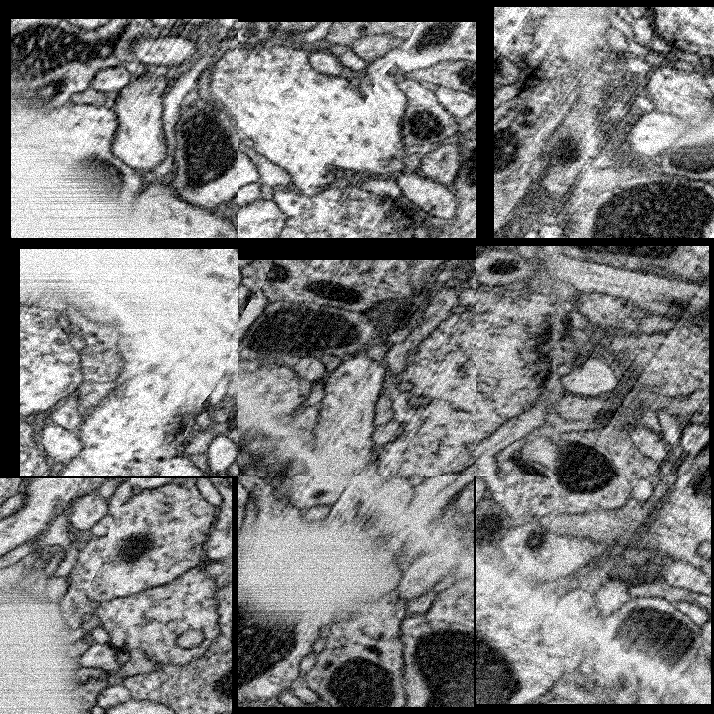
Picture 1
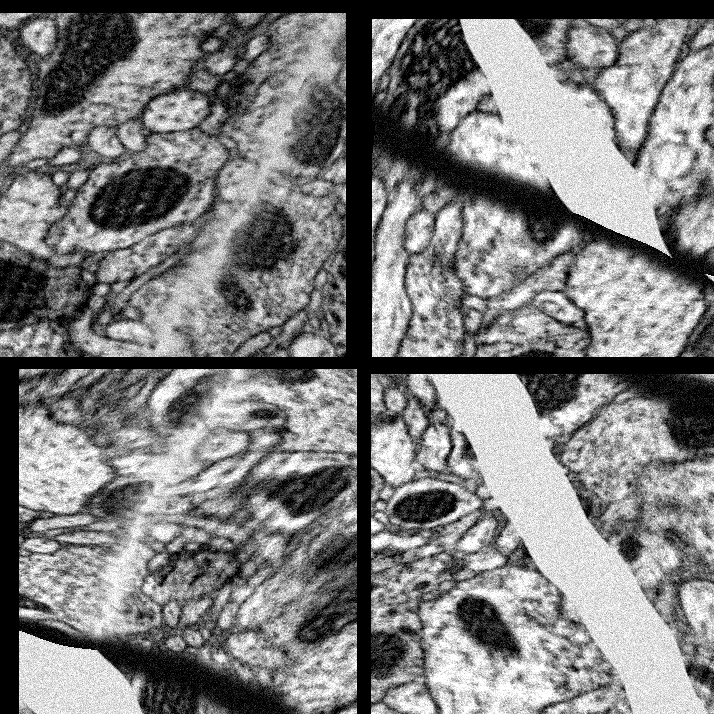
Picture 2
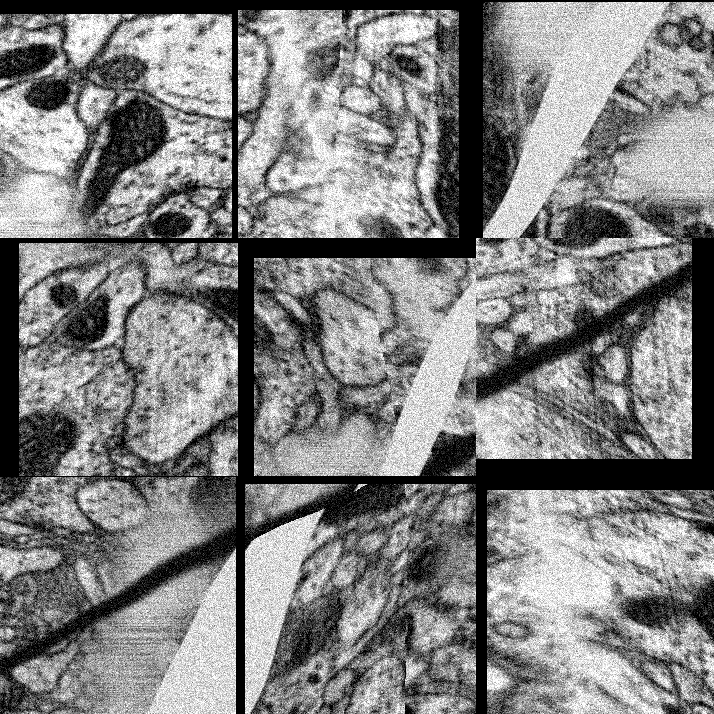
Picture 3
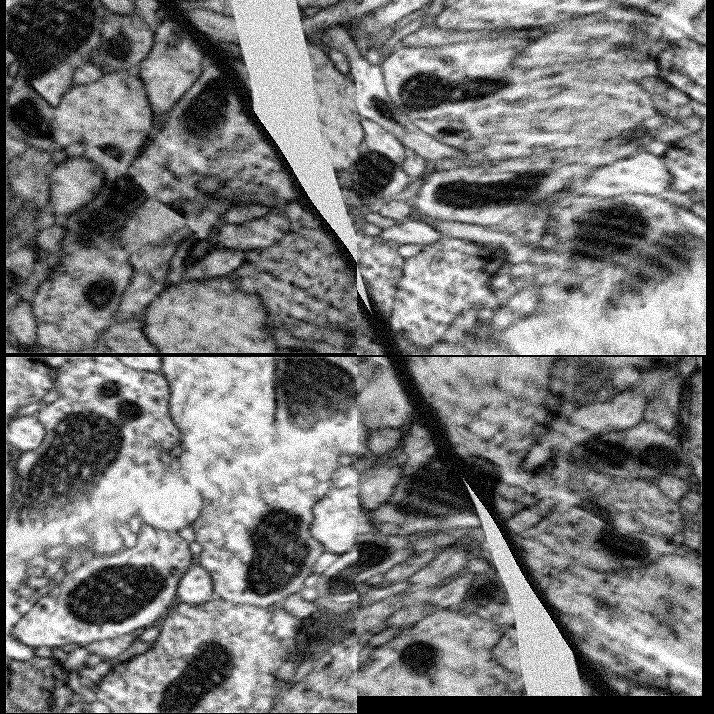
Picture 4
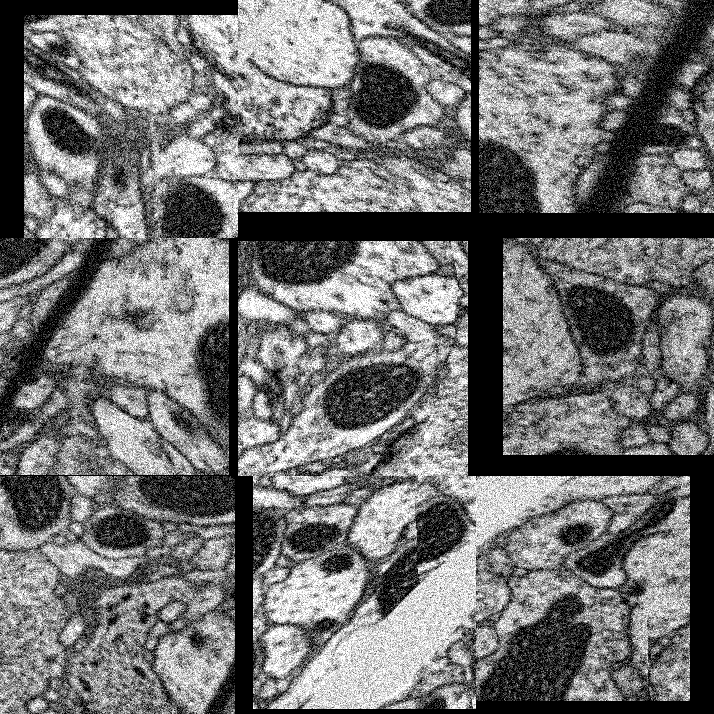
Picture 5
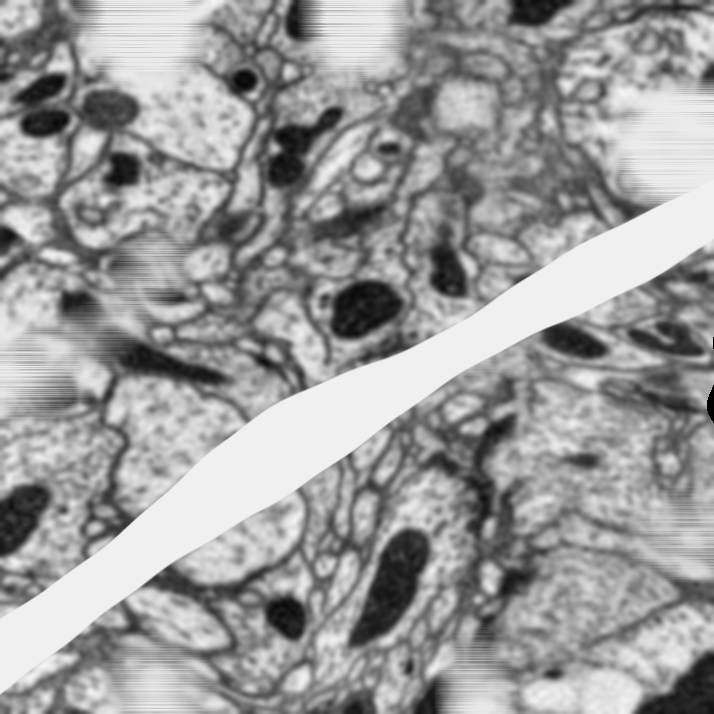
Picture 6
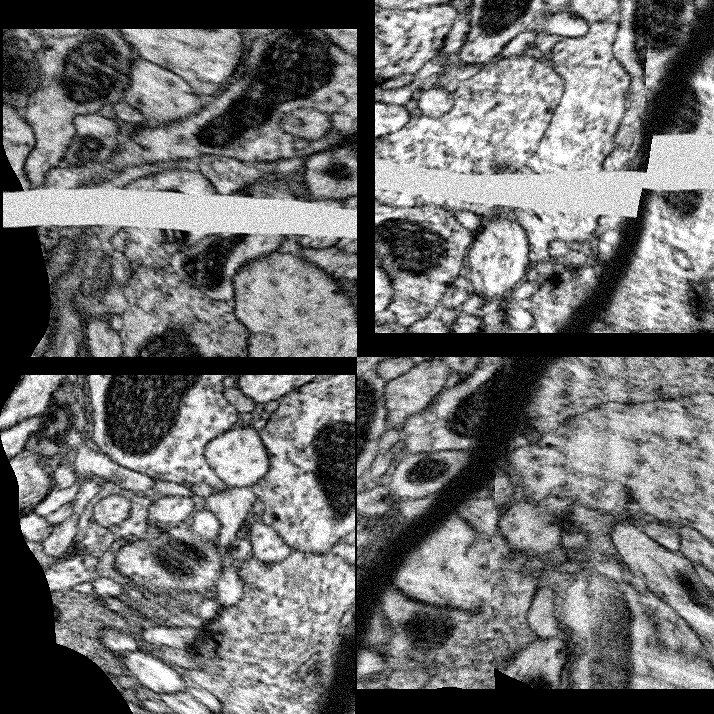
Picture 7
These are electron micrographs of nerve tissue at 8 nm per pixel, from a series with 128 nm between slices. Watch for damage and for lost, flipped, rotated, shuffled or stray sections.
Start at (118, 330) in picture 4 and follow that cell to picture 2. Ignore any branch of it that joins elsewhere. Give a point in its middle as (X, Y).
(554, 303)

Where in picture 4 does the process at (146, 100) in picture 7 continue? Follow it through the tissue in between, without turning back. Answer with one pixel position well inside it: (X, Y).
(74, 184)

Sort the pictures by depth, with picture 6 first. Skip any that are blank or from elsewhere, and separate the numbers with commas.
6, 3, 7, 5, 4, 2, 1

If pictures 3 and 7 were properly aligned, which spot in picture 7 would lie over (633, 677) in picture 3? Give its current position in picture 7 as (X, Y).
(648, 542)

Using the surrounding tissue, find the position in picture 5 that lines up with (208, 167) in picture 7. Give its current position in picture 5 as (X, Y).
(611, 506)

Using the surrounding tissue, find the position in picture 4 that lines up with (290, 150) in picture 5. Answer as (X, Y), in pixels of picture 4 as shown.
(281, 214)

